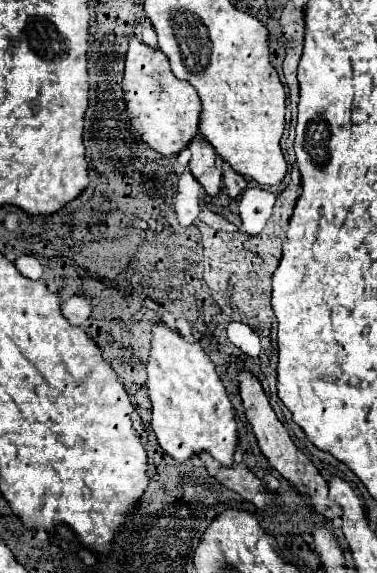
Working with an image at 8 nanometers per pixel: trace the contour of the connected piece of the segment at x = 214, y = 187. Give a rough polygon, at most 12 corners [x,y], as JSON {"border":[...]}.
{"border":[[199,136],[189,144],[191,174],[209,196],[223,188],[223,162]]}

